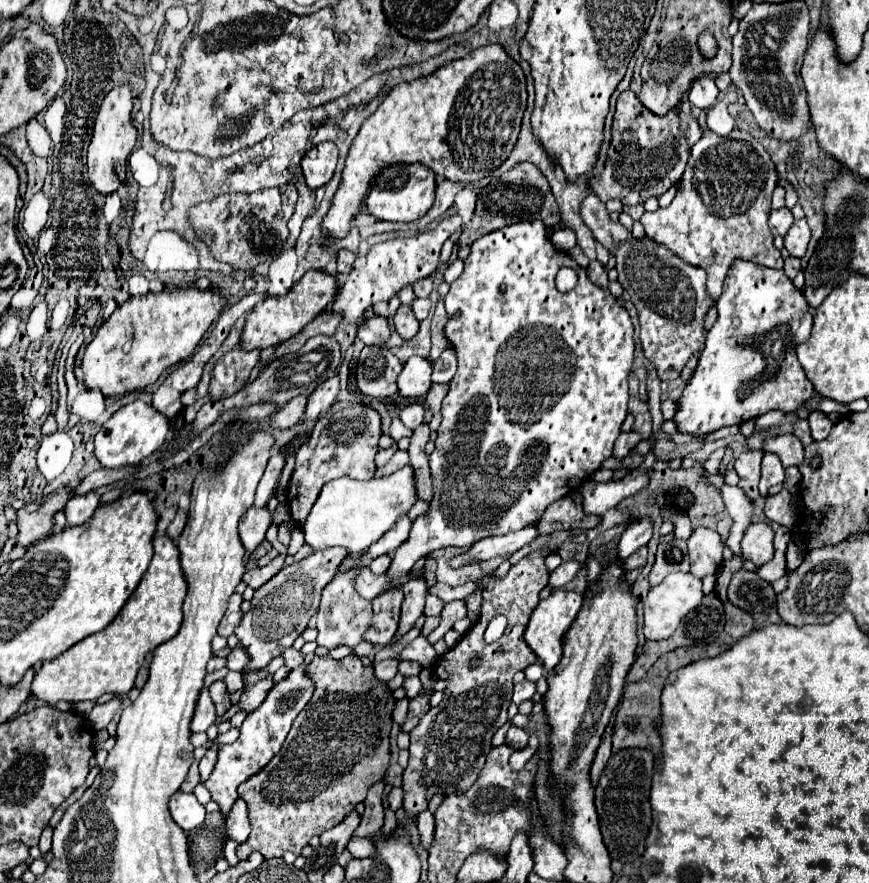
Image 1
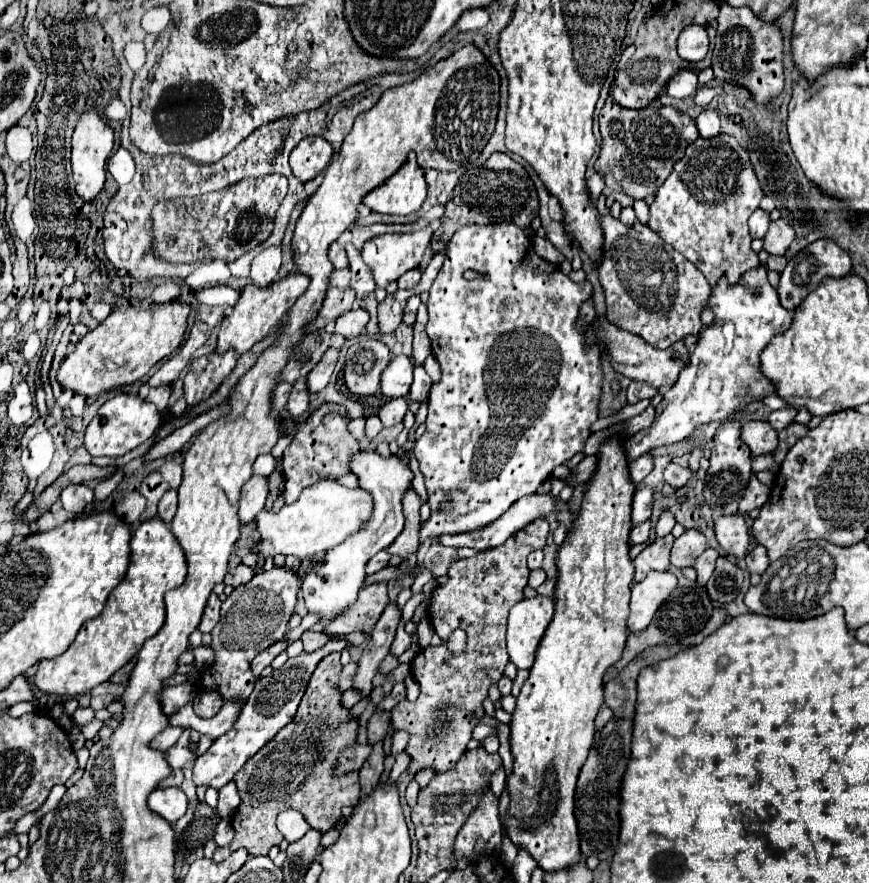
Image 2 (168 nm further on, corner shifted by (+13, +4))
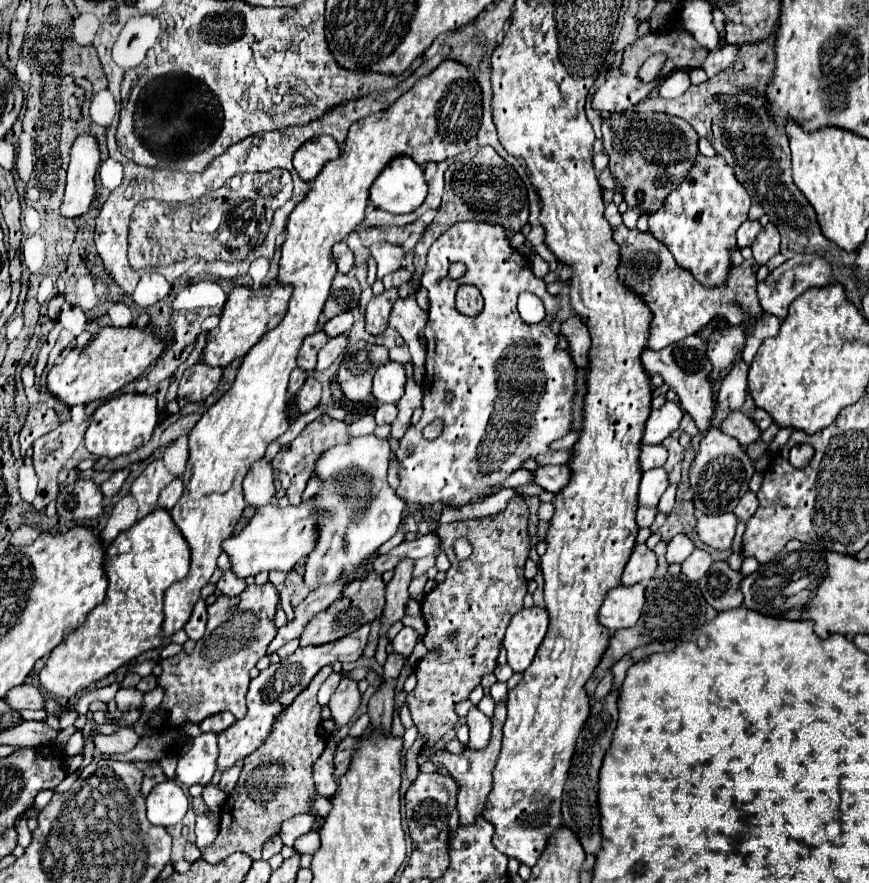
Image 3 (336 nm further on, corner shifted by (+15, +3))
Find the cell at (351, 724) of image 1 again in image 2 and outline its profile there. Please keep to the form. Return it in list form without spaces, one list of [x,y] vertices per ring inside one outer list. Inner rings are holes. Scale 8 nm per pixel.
[[[334,652],[326,656],[314,670],[294,720],[284,726],[274,740],[262,746],[262,750],[258,750],[234,776],[242,798],[238,810],[230,818],[234,838],[228,846],[216,848],[214,862],[226,860],[238,848],[246,848],[250,856],[266,856],[272,846],[282,842],[276,816],[286,808],[300,810],[314,830],[326,832],[342,818],[342,806],[354,806],[360,800],[358,772],[350,772],[342,778],[332,776],[338,752],[354,744],[358,736],[358,720],[352,720],[350,712],[340,706],[340,692],[334,688],[340,672],[340,654]]]

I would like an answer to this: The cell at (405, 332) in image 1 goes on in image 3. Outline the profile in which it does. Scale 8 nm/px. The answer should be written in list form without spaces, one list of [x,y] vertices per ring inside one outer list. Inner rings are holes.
[[[386,289],[382,295],[374,297],[366,307],[366,331],[372,335],[382,335],[388,327],[388,317],[398,301],[398,289]]]

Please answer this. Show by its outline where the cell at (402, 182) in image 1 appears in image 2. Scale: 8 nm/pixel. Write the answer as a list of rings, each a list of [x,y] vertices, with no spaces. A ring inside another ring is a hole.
[[[410,152],[408,160],[392,174],[382,186],[364,196],[364,204],[380,214],[412,214],[426,200],[424,170],[416,164],[416,154]]]

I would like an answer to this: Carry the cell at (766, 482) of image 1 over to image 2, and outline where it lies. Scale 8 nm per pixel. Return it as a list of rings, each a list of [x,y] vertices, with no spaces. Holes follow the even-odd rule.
[[[752,476],[752,480],[750,480],[750,484],[746,488],[746,494],[744,494],[742,502],[740,502],[738,512],[746,514],[746,512],[752,512],[754,508],[762,508],[762,504],[768,500],[768,494],[770,494],[770,488],[762,486],[758,482],[758,478]]]

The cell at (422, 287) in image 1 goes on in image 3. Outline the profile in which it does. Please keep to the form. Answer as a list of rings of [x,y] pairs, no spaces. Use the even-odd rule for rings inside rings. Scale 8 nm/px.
[[[400,269],[400,271],[392,273],[392,275],[386,275],[386,277],[382,279],[382,283],[384,283],[386,289],[390,289],[390,287],[400,287],[400,285],[408,283],[410,279],[412,279],[412,271],[408,271],[408,269]]]

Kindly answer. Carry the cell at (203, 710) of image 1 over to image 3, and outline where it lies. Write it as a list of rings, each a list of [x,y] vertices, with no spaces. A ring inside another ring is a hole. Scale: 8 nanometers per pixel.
[[[120,689],[116,693],[116,704],[119,711],[142,711],[142,701],[144,701],[142,691],[138,689]]]

